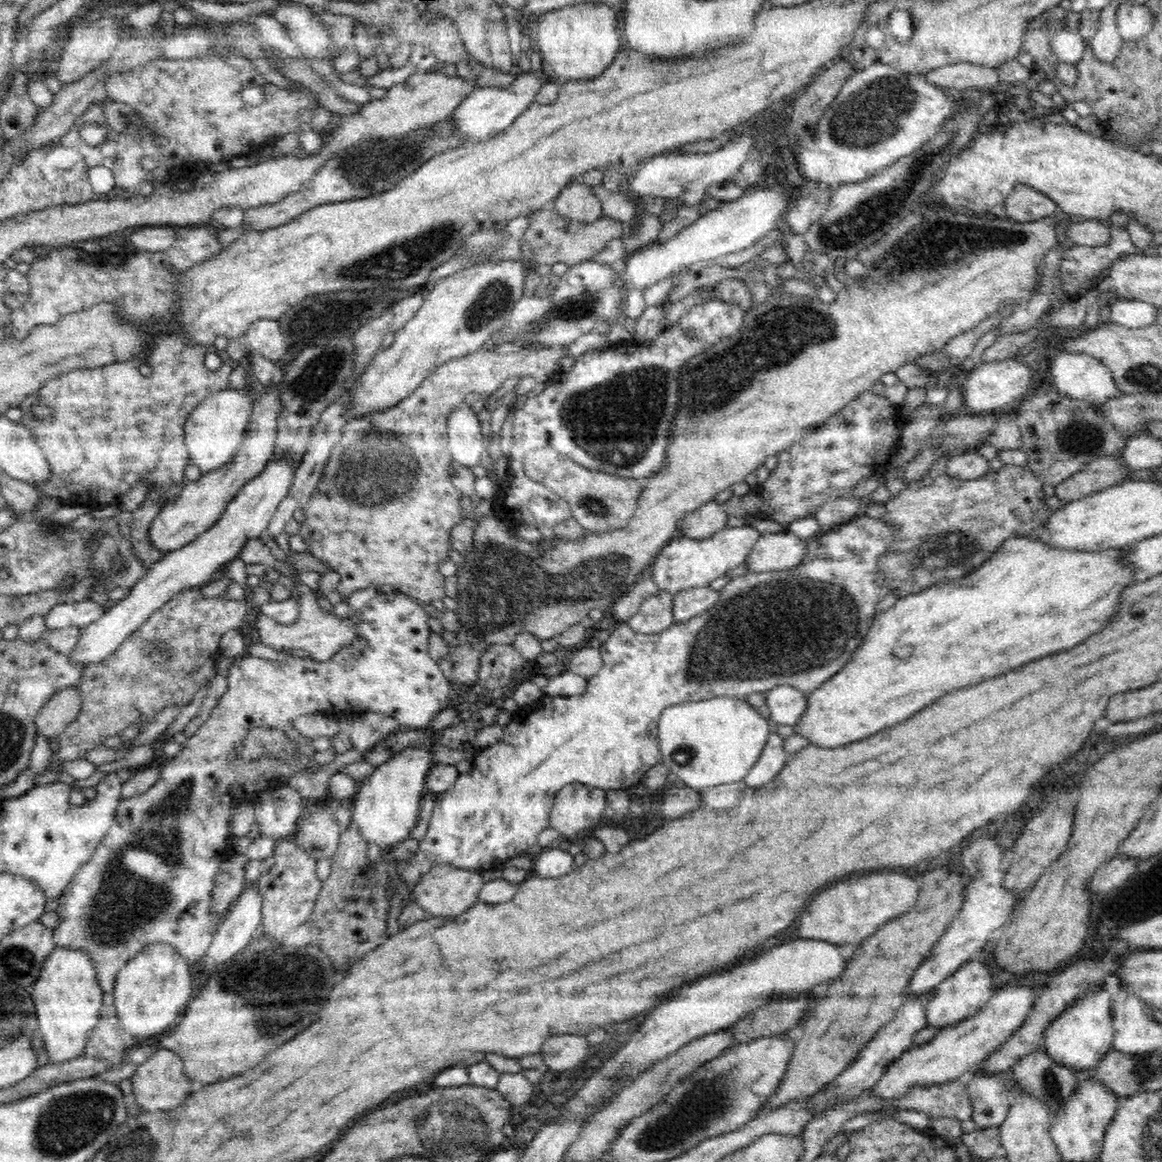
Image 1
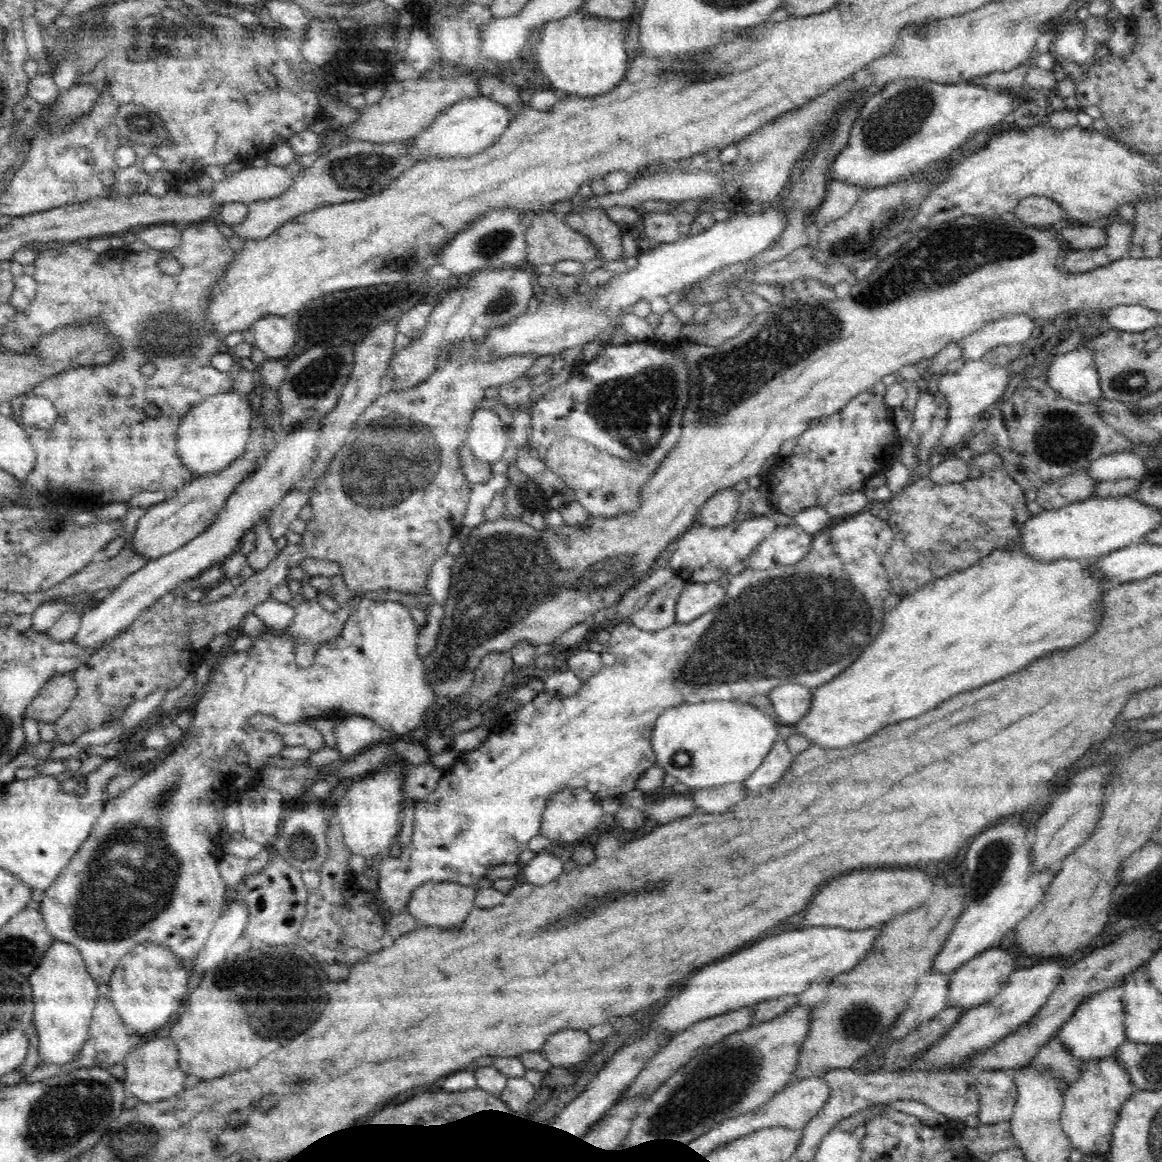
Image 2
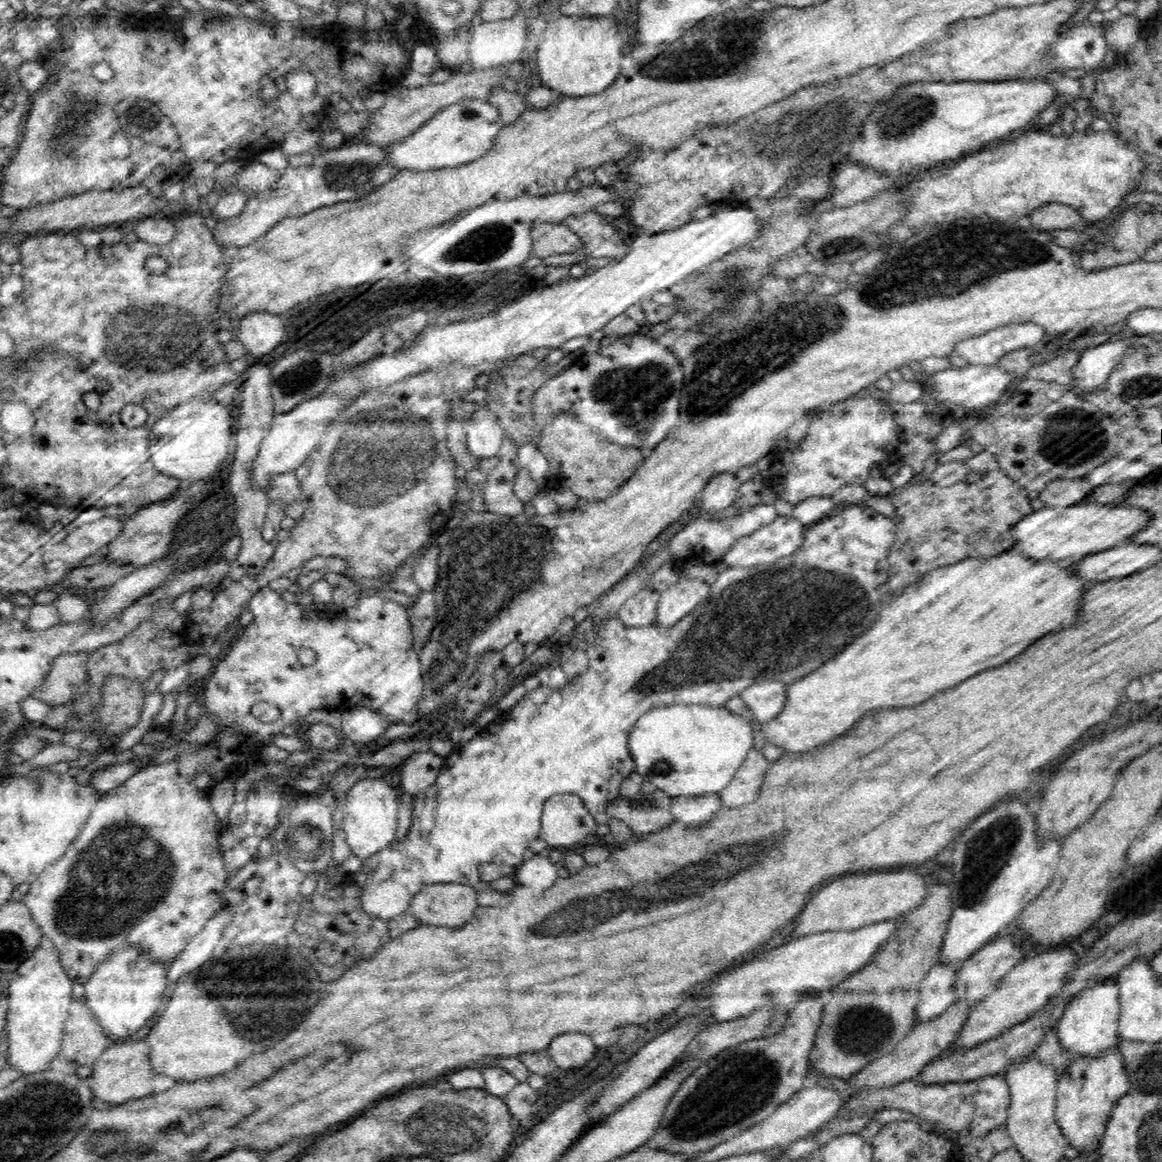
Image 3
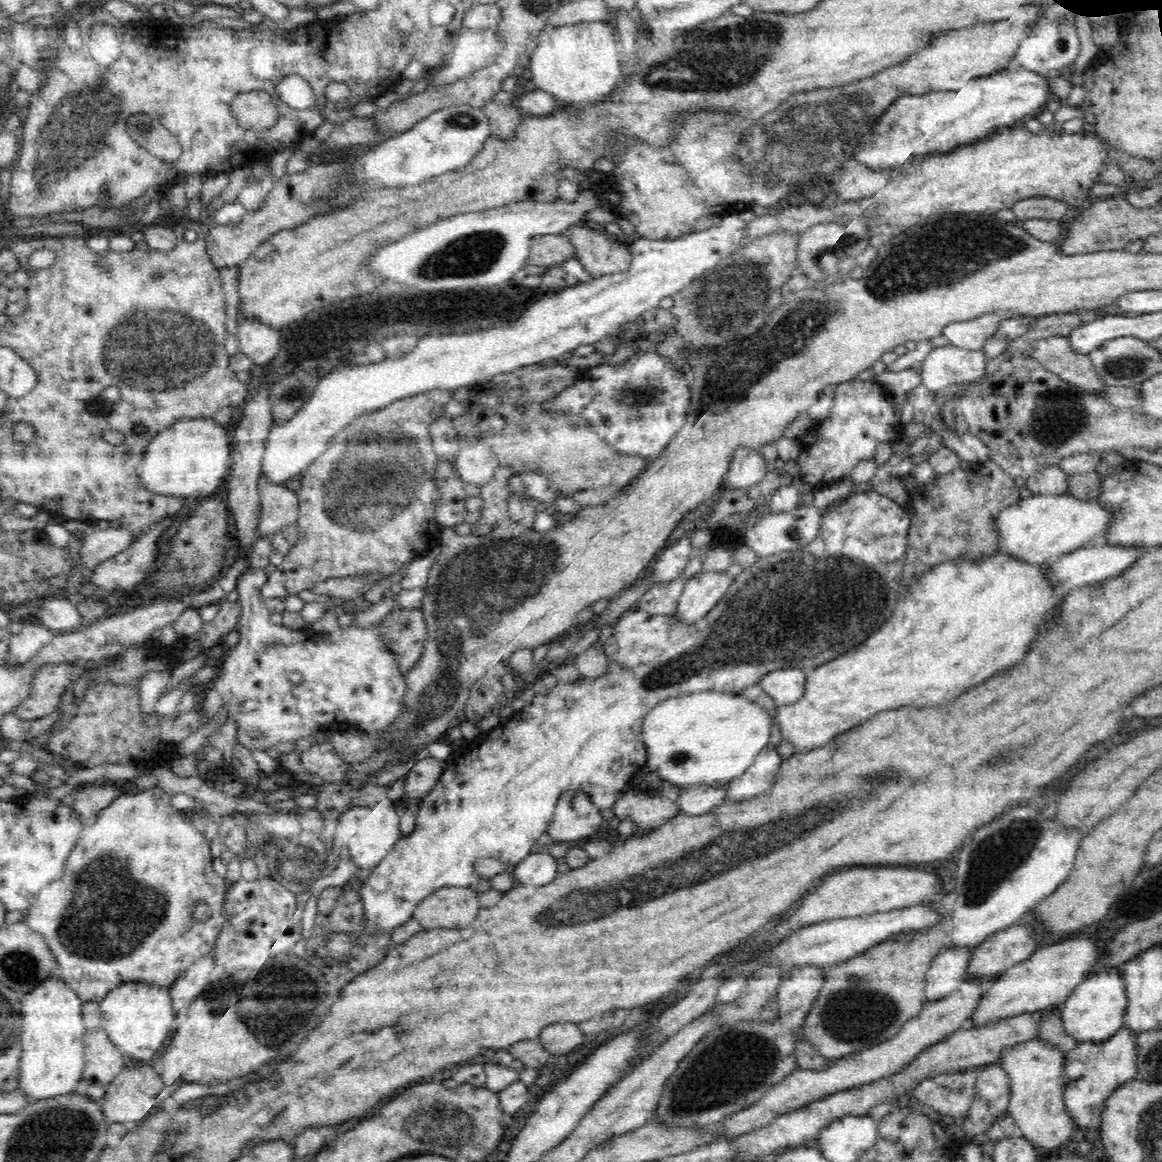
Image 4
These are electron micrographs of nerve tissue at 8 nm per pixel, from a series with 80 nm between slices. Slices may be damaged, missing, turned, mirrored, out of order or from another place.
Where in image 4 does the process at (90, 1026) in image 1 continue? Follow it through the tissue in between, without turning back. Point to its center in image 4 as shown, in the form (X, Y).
(53, 1031)

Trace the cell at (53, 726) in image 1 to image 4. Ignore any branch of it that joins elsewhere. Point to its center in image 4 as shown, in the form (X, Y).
(49, 681)

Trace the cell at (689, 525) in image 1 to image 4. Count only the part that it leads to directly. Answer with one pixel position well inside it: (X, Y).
(749, 467)

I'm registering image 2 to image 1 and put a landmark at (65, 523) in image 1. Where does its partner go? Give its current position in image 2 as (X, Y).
(59, 522)

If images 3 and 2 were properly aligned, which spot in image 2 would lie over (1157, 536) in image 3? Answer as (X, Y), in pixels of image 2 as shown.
(1149, 541)

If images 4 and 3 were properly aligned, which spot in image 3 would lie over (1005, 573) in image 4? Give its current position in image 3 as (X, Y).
(1004, 576)

